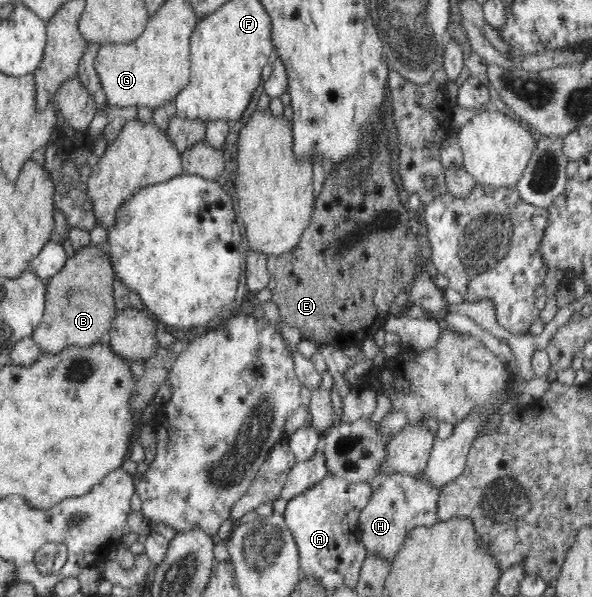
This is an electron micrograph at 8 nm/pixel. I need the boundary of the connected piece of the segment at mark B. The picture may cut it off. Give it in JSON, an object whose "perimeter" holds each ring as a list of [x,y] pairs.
{"perimeter":[[[91,245],[75,250],[75,257],[68,259],[46,284],[45,311],[32,335],[41,353],[61,353],[69,345],[90,346],[109,335],[117,314],[112,288],[115,272],[103,251]]]}

